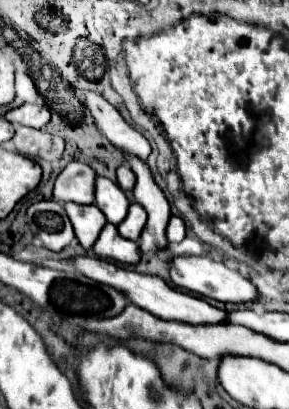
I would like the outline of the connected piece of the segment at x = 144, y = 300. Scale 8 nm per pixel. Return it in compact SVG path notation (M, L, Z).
M75 257L73 259L73 267L87 275L93 281L99 281L103 285L111 285L113 289L119 289L131 303L135 303L137 307L149 311L155 317L161 317L165 321L185 321L185 323L195 323L195 325L219 325L219 323L227 323L227 311L217 309L213 305L209 305L203 299L197 299L193 295L187 295L179 289L169 287L163 279L153 277L153 275L143 275L143 273L135 273L135 271L127 271L117 267L111 261L103 261L103 259L91 259L91 257Z

